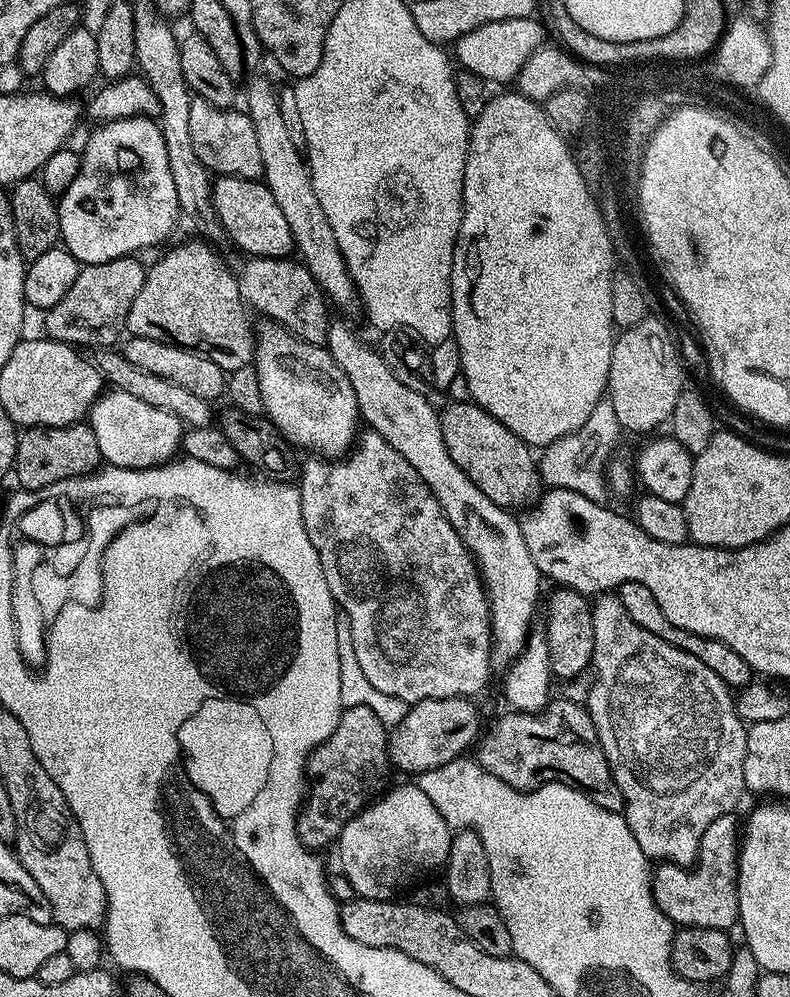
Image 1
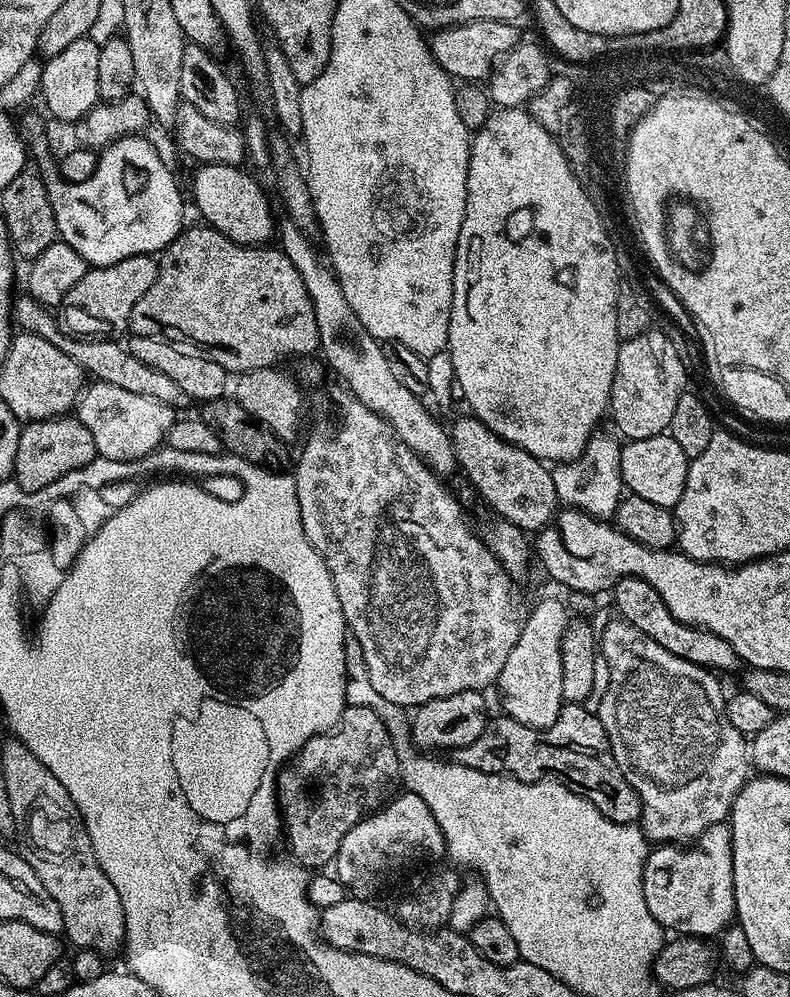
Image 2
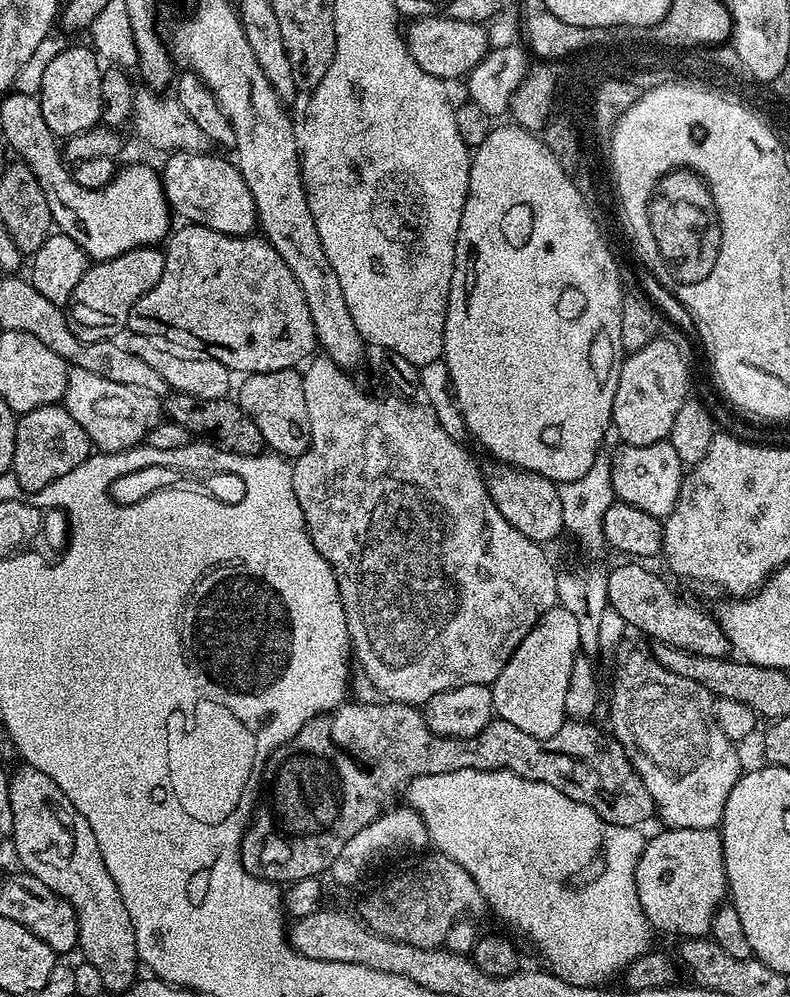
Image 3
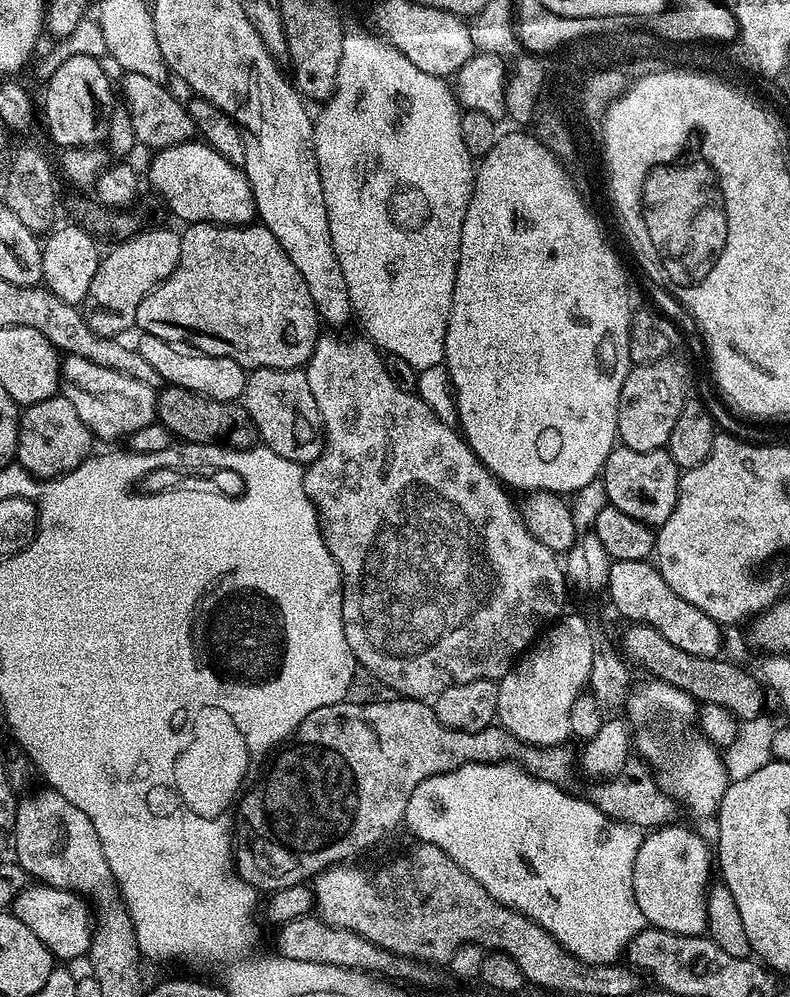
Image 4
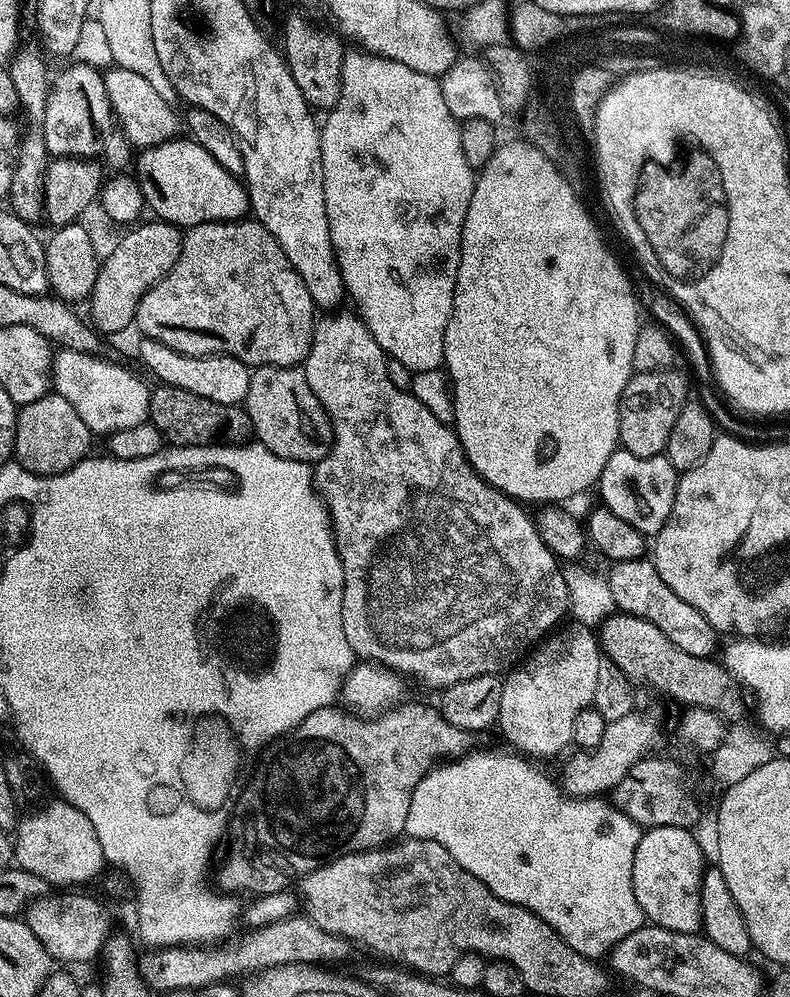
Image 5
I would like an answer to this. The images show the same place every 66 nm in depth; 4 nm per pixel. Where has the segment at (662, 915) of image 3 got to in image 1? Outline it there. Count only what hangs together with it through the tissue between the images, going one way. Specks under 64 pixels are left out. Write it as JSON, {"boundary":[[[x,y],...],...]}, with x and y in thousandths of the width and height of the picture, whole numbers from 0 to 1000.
{"boundary":[[[930,817],[904,820],[889,837],[886,860],[878,870],[861,871],[839,865],[825,876],[825,896],[830,908],[851,922],[852,928],[868,931],[925,932],[933,926],[934,897],[932,896],[932,868],[934,866],[934,822]]]}

